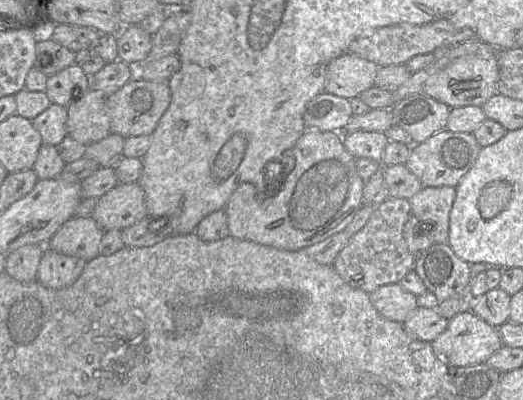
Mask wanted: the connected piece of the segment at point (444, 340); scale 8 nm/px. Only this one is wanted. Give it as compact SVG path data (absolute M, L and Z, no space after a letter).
M466 309L449 320L445 331L435 338L431 345L437 358L450 367L483 364L503 347L498 328Z

